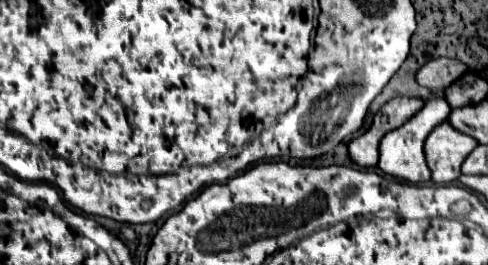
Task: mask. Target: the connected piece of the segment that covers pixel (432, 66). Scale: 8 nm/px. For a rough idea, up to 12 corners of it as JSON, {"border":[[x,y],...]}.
{"border":[[432,59],[416,75],[428,89],[446,89],[468,65],[458,59]]}

